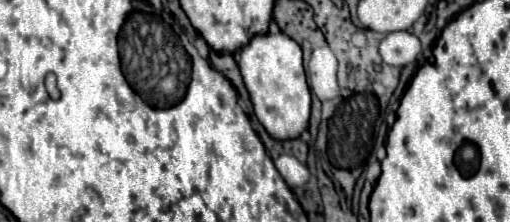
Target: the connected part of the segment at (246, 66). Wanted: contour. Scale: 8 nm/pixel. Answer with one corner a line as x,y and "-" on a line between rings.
263,34
255,36
247,46
243,46
235,58
241,68
255,116
269,132
269,136
275,140
299,138
301,132
307,130
311,116
311,92
305,80
301,46
285,34

